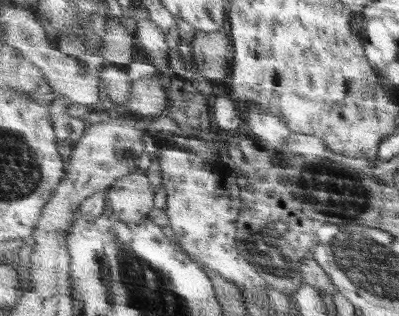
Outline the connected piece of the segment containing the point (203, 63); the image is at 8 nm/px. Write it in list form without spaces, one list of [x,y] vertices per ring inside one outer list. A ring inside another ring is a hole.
[[[198,30],[191,44],[193,62],[196,62],[199,69],[208,77],[224,81],[230,72],[227,60],[234,54],[232,46],[232,38],[224,36],[220,31],[207,33]]]

